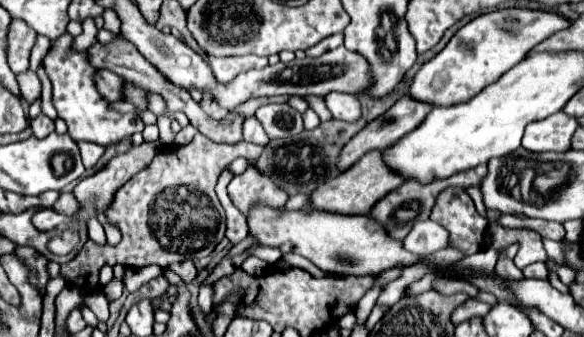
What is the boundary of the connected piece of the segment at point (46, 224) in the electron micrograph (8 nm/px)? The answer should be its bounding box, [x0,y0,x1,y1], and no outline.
[33,209,71,231]

